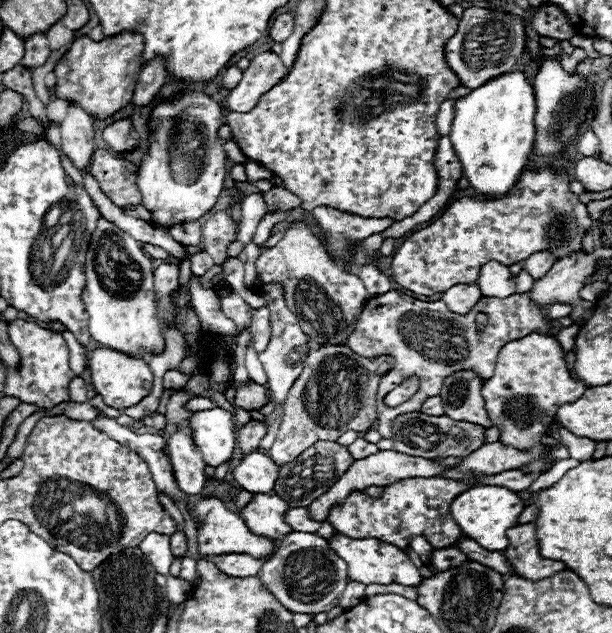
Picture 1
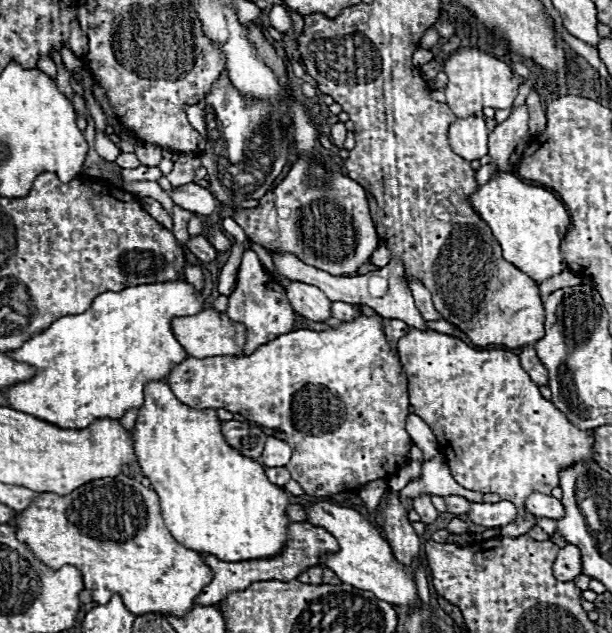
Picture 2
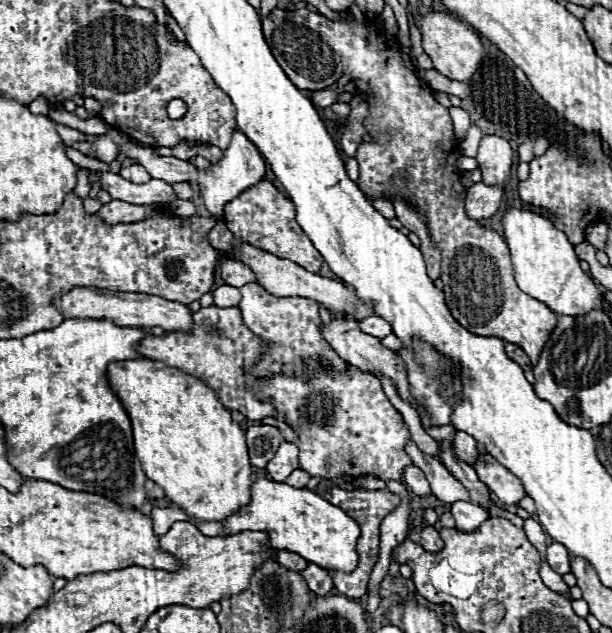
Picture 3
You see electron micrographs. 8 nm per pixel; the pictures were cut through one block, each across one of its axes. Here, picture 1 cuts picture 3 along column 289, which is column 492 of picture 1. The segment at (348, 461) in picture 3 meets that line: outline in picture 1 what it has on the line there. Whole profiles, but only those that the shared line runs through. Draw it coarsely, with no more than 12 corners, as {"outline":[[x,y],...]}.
{"outline":[[556,336],[502,346],[482,384],[500,442],[532,448],[586,390]]}

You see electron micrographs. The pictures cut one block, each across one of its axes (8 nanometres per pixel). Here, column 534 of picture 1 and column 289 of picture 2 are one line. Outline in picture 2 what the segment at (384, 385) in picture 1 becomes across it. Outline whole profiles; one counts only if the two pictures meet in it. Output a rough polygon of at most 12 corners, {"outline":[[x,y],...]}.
{"outline":[[256,252],[242,256],[226,314],[250,354],[292,332],[296,312]]}

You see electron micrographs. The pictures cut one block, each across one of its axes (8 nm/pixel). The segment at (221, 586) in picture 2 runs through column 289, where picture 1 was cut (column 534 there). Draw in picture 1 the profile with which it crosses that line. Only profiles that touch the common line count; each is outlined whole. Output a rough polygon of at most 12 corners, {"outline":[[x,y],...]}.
{"outline":[[534,524],[512,526],[502,554],[514,576],[542,580],[566,568],[540,556]]}

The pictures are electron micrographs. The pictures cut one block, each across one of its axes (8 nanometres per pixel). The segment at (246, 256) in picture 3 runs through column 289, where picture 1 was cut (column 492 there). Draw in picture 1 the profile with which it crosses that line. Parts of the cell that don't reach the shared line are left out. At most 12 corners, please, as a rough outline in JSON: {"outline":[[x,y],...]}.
{"outline":[[496,260],[480,268],[484,296],[516,294],[510,268]]}

